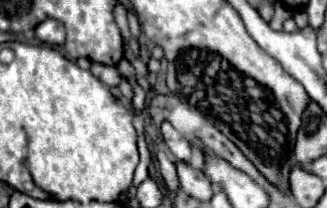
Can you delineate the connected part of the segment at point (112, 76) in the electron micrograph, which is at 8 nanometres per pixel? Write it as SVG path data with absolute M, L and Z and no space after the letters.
M92 62L90 72L92 72L100 82L104 82L106 86L118 86L118 84L120 84L120 74L118 74L118 70L116 70L114 66L104 66L104 64Z

